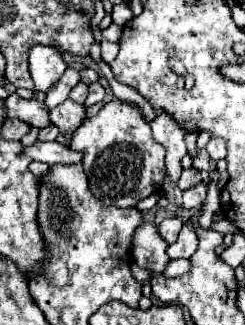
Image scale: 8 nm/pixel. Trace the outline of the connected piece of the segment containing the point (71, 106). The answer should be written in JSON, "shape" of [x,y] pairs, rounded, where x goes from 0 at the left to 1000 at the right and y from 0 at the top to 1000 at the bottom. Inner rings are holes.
{"shape":[[[286,302],[204,338],[204,369],[220,375],[220,388],[237,388],[253,400],[269,431],[294,425],[302,400],[335,382],[343,363],[351,363],[351,326],[343,320],[310,320]]]}

